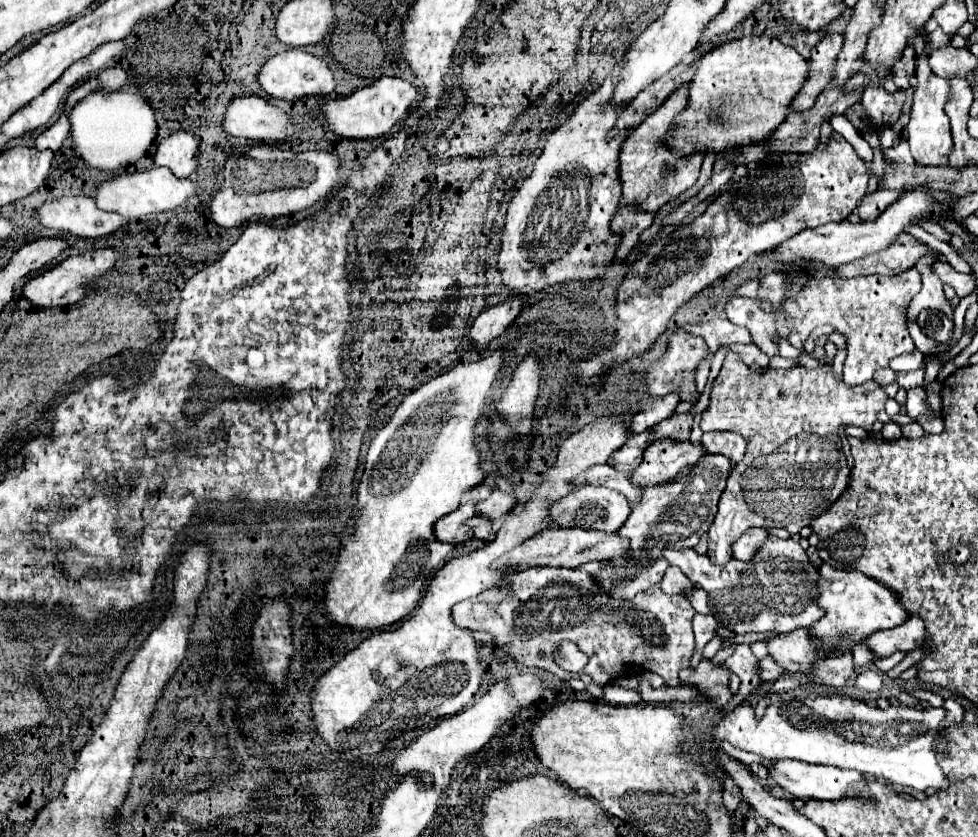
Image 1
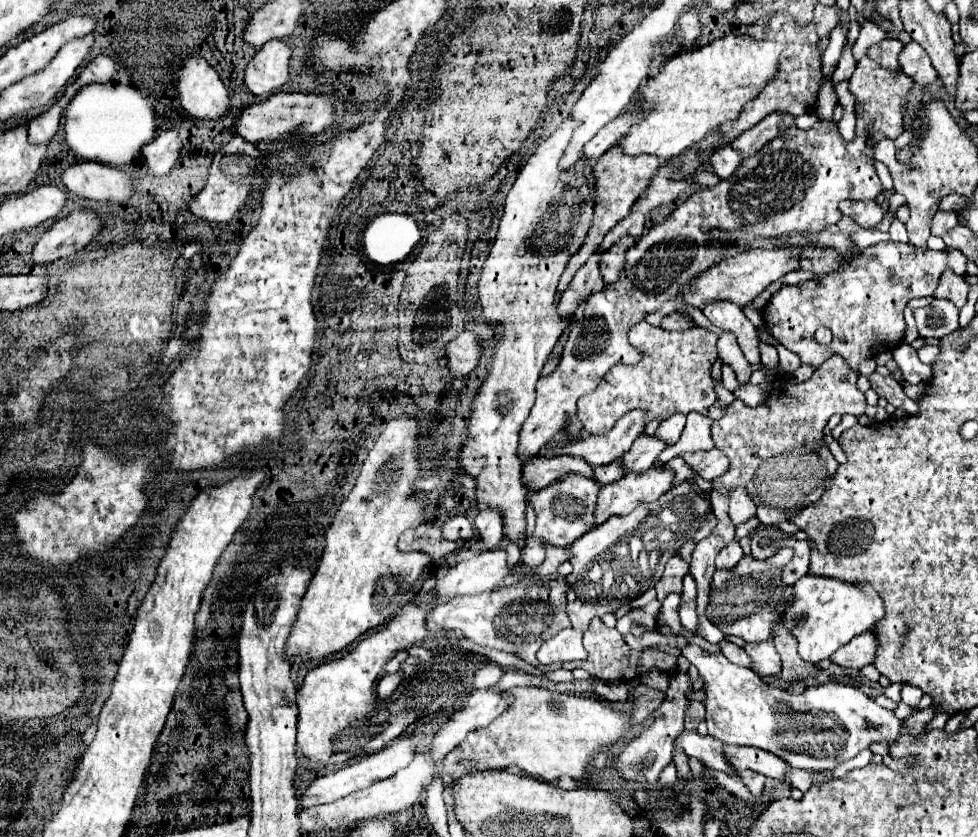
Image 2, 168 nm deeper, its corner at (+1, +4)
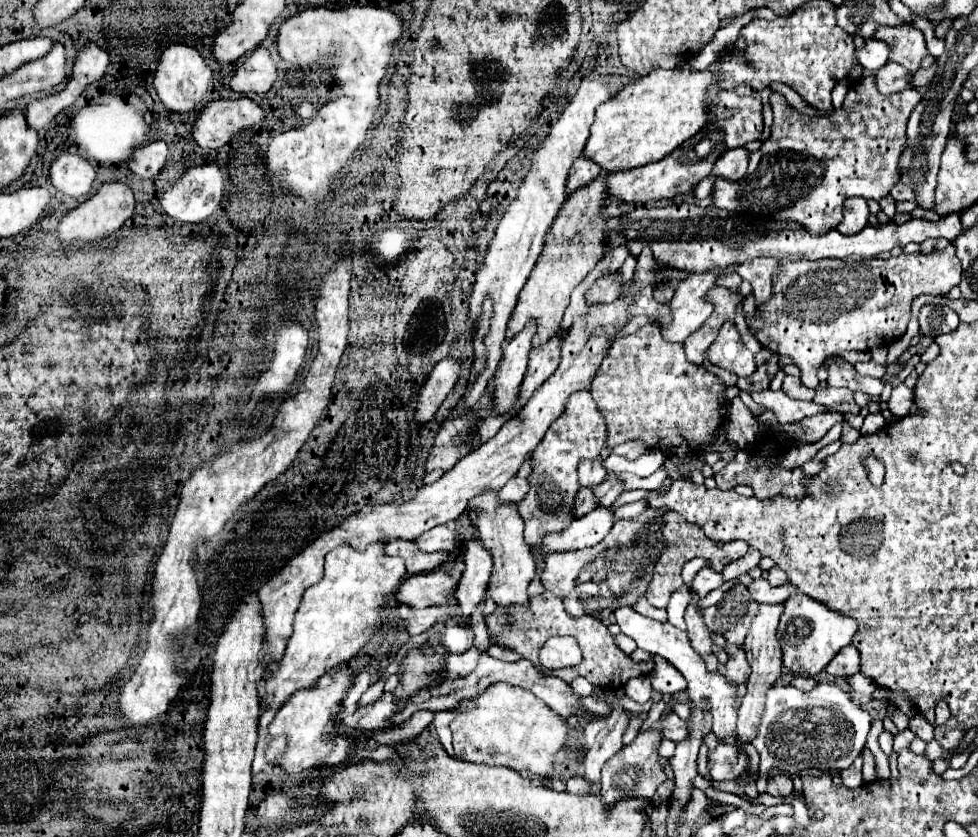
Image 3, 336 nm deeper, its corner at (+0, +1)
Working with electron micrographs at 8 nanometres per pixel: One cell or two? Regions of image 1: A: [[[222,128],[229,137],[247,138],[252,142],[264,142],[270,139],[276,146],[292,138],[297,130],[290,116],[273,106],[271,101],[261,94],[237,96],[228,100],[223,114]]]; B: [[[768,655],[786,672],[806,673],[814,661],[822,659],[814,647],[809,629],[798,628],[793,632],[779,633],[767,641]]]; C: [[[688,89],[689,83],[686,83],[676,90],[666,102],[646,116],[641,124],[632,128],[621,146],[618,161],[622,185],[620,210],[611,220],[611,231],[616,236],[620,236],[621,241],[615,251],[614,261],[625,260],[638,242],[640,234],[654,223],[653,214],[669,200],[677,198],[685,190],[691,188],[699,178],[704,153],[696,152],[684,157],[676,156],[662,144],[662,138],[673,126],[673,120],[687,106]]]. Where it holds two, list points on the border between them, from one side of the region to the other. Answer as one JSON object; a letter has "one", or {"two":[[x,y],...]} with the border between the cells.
{"A":"one","B":"one","C":{"two":[[620,209],[623,206],[633,206],[636,209],[648,211],[652,214]]}}

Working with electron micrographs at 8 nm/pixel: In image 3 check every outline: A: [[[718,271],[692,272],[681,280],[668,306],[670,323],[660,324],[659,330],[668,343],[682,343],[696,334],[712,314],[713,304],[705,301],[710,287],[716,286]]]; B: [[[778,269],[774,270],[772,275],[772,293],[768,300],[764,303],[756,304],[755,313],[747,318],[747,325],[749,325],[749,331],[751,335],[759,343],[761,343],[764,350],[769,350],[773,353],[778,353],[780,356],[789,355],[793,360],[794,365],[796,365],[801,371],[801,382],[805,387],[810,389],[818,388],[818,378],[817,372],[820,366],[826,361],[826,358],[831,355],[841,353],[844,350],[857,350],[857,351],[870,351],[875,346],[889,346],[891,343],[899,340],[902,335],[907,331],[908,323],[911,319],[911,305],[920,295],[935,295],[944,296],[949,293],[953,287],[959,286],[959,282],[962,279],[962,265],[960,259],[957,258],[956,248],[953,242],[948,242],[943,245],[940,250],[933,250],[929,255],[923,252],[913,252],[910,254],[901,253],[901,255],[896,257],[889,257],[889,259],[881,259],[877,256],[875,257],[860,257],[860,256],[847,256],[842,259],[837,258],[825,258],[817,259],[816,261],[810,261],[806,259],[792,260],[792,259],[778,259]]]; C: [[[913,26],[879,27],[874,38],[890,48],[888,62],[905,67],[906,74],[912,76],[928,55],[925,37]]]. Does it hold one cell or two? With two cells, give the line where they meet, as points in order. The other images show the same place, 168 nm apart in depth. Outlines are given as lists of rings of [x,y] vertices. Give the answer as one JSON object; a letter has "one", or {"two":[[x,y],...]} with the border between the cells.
{"A":"one","B":"one","C":"one"}

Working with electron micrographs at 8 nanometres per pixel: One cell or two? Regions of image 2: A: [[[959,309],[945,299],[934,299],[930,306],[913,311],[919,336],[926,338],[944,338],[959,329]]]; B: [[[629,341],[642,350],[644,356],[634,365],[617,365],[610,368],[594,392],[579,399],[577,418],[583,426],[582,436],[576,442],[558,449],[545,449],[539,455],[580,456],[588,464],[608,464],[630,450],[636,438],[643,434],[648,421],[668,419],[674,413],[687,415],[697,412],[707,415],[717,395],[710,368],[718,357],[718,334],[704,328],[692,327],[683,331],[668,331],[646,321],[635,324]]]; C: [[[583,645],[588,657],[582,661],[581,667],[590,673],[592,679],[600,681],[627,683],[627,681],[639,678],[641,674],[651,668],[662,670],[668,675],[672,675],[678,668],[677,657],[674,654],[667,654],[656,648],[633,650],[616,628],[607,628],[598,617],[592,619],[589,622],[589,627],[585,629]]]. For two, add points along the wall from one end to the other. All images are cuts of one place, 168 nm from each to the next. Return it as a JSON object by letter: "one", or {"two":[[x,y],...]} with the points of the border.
{"A":"one","B":{"two":[[647,421],[646,412],[642,408],[637,408],[627,411],[606,432],[584,433]]},"C":"one"}

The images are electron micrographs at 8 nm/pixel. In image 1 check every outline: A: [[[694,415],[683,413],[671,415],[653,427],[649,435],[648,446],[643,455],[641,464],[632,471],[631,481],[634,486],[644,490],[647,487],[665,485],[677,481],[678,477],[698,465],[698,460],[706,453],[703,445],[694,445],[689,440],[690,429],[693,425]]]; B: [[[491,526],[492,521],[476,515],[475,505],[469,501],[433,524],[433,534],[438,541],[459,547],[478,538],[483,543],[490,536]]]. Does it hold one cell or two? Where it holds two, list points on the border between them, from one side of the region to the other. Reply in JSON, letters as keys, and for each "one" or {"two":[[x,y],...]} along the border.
{"A":{"two":[[688,441],[660,439],[648,445]]},"B":{"two":[[476,515],[469,517],[465,521],[465,524],[472,531],[474,539]]}}

